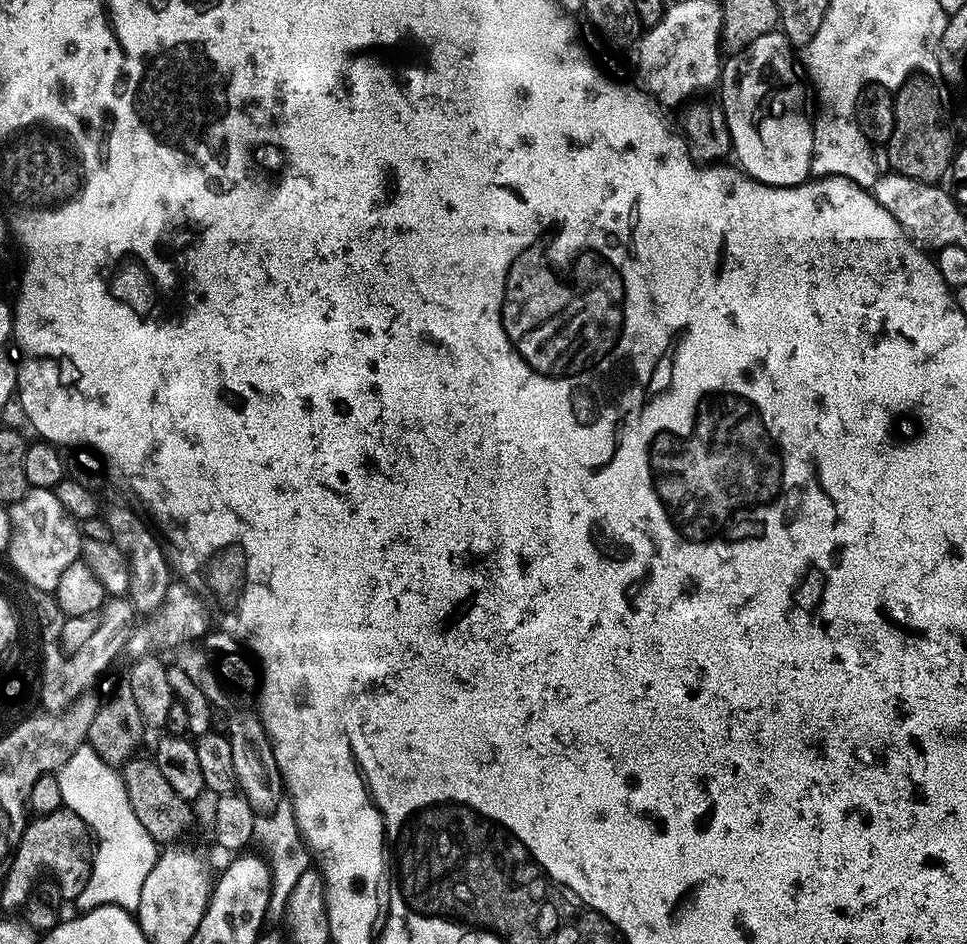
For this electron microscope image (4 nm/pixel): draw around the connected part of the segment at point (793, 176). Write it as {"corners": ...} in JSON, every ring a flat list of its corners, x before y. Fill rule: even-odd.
{"corners":[[773,30,754,38,739,60,740,73,722,80,722,107,736,162,760,184,794,188,807,183,812,170,813,121,804,105,806,84,798,71,794,45,783,31]]}

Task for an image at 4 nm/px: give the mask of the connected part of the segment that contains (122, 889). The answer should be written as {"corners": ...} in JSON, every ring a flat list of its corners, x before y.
{"corners":[[81,746,60,767,56,777,62,790,64,807,82,818,94,841,92,868,88,871,88,880,76,895,75,907,78,906,80,912,88,912,91,908,113,904,135,913,142,898,146,874,154,870,158,843,138,822,121,773,113,765,107,764,92,747]]}

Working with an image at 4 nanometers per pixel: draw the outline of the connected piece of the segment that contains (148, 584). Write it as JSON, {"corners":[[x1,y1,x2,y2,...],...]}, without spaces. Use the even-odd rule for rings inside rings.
{"corners":[[116,508,108,516,108,528,112,531,111,543,115,544,128,558,130,567,127,599,132,601,132,607,137,613,152,612,164,607,166,590,173,583,174,576,168,573,170,560,164,557,165,545,158,539,157,533,144,525,145,517,139,511,131,512,128,508]]}

